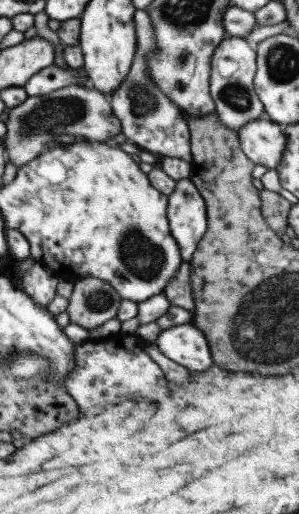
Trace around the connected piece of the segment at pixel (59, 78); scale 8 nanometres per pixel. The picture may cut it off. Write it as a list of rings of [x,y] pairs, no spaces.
[[[56,65],[40,70],[30,78],[30,81],[23,87],[28,96],[39,96],[50,94],[66,86],[75,85],[77,73],[61,69]]]

